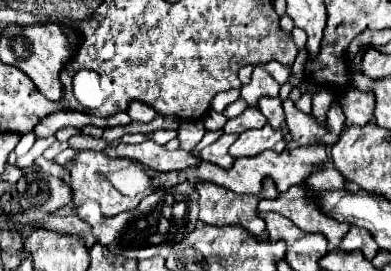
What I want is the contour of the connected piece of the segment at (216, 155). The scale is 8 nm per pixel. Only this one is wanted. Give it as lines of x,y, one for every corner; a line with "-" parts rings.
223,134
217,142
213,142
211,146
207,146
207,148
201,150
203,160
213,162
213,164
217,164
217,166
221,166
221,168
231,168
233,162
235,162
235,158
229,154
229,146
231,146
237,138
239,138
237,134

